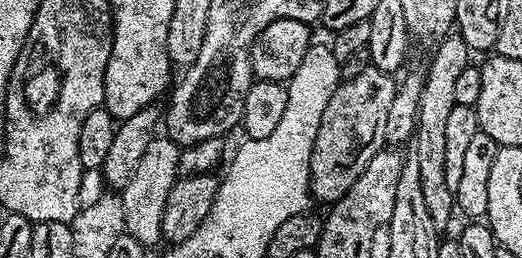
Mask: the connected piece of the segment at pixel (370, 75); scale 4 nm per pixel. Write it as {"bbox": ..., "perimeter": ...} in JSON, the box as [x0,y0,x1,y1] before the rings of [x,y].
{"bbox":[311,65,395,205],"perimeter":[[[368,65],[357,77],[340,82],[333,97],[329,97],[311,154],[311,194],[316,200],[324,199],[324,204],[330,205],[345,197],[353,189],[353,181],[365,173],[365,165],[383,150],[385,121],[395,96],[395,84],[388,72]]]}

